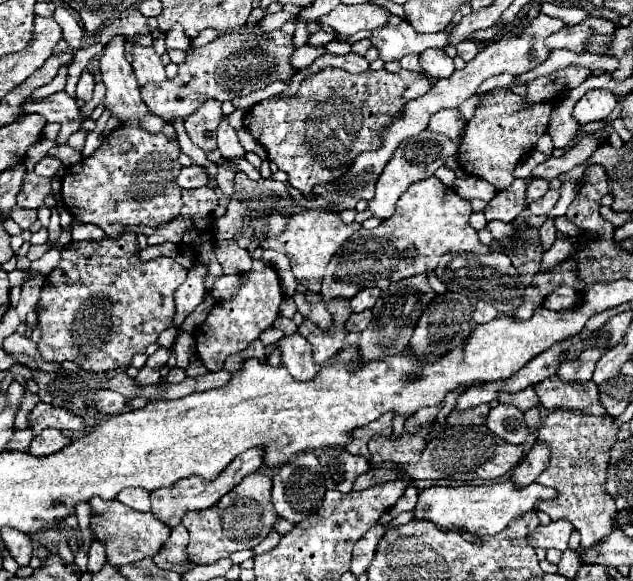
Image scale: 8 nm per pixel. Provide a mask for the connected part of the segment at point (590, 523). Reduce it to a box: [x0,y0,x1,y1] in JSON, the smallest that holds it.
[535,408,617,548]

